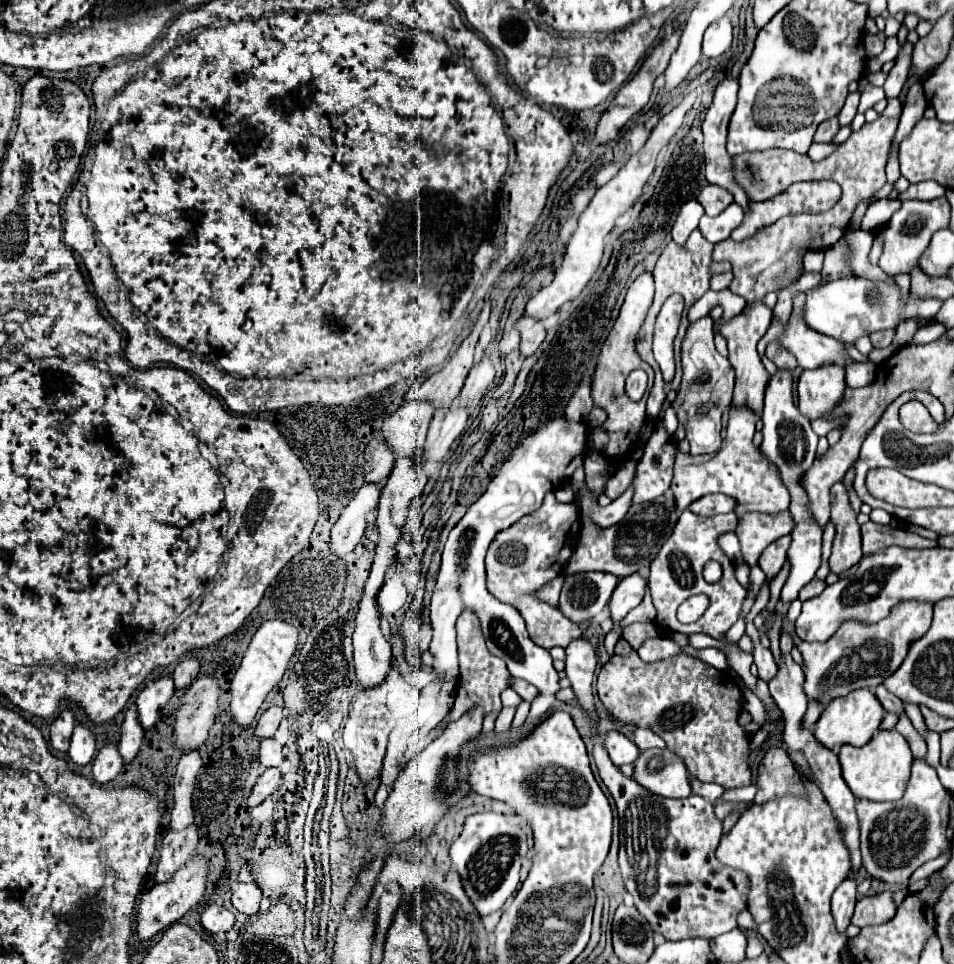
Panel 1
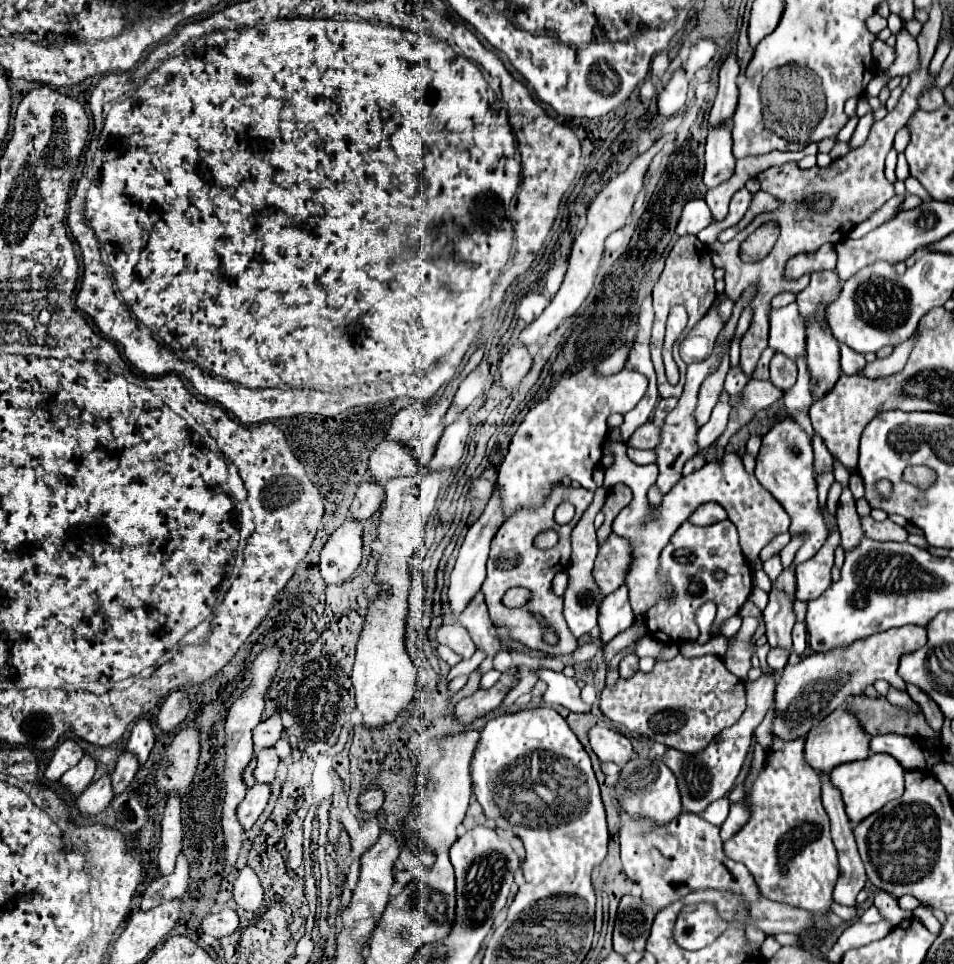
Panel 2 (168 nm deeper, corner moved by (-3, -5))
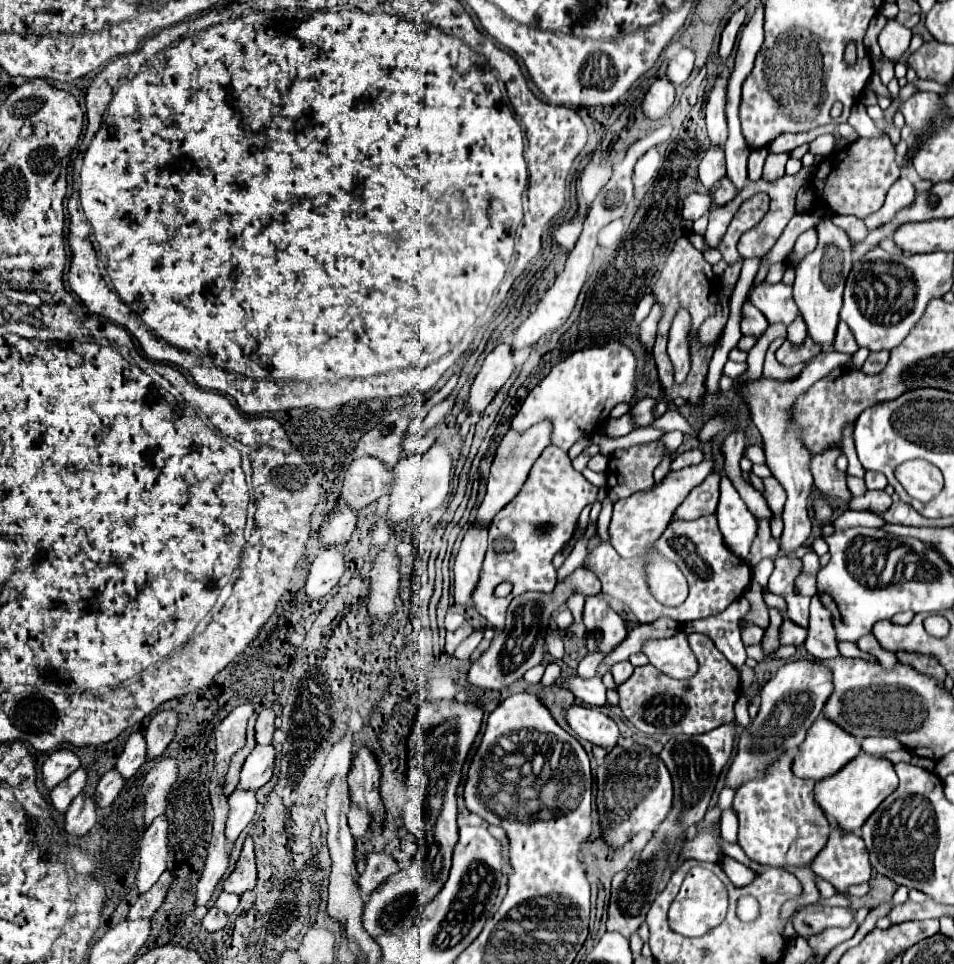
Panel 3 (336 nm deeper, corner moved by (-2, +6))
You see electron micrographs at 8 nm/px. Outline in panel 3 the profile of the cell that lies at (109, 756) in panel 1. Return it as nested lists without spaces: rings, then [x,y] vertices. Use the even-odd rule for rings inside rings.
[[[80,793],[66,811],[66,831],[76,837],[88,833],[96,823],[96,809],[98,805],[94,797]]]

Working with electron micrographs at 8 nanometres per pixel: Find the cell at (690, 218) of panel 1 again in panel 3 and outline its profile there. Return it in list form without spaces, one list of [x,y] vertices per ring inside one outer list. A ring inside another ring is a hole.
[[[690,193],[684,199],[684,207],[682,207],[682,217],[686,221],[696,221],[702,215],[706,215],[712,207],[712,195],[710,193]]]

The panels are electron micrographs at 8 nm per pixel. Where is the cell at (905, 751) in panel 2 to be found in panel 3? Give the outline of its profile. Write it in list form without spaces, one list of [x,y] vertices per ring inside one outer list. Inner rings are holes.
[[[866,737],[866,739],[862,739],[862,751],[870,753],[870,755],[884,755],[884,753],[900,751],[900,749],[904,749],[904,745],[894,737]]]

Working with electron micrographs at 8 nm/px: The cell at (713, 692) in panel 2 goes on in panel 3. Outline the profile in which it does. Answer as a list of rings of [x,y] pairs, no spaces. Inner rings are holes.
[[[702,633],[690,635],[690,647],[698,659],[698,671],[690,679],[676,681],[660,673],[654,665],[636,667],[632,677],[618,685],[620,703],[624,717],[646,735],[696,735],[708,733],[734,719],[734,703],[740,695],[738,669],[714,647],[712,639]]]

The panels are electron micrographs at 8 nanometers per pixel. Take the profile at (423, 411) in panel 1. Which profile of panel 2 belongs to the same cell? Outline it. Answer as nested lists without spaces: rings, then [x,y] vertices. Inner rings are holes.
[[[381,442],[369,456],[367,478],[385,484],[391,478],[407,478],[419,472],[411,450],[399,442]]]

